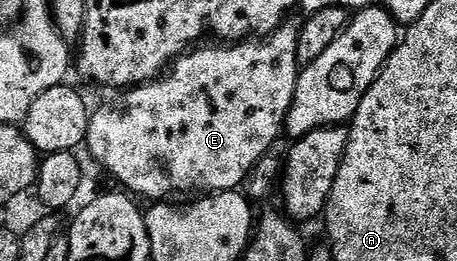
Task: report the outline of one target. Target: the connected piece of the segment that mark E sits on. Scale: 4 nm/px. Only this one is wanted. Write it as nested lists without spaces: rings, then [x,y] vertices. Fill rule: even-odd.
[[[289,24],[281,25],[273,34],[267,35],[263,40],[240,40],[235,44],[216,44],[220,46],[204,46],[193,48],[180,55],[172,63],[170,69],[161,74],[159,78],[153,78],[150,82],[141,82],[123,91],[120,102],[112,102],[109,106],[100,106],[91,111],[88,119],[88,137],[86,150],[92,153],[92,158],[108,174],[113,174],[121,182],[123,189],[129,195],[140,198],[152,198],[148,200],[164,200],[167,194],[175,190],[200,190],[196,192],[219,192],[222,190],[240,190],[249,181],[250,175],[261,162],[264,161],[268,150],[276,142],[276,137],[282,134],[288,121],[288,110],[294,100],[296,80],[300,77],[301,63],[296,61],[296,36],[297,27]]]

